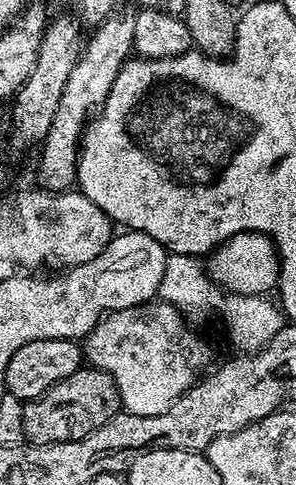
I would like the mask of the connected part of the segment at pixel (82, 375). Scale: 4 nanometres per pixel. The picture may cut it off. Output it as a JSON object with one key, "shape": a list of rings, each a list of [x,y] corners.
{"shape":[[[82,367],[77,373],[51,387],[33,401],[24,402],[25,411],[25,440],[30,445],[54,445],[55,443],[67,443],[78,441],[93,431],[99,431],[101,427],[121,409],[121,396],[115,387],[115,379],[111,375],[102,372],[101,369]]]}

